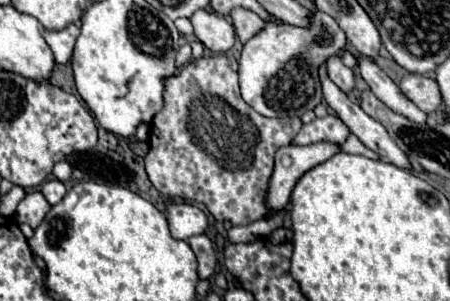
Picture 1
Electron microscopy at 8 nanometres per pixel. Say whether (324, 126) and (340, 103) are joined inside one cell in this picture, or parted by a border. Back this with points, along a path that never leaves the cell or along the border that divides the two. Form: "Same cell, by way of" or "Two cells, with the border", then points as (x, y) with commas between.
Two cells, with the border (331, 112), (341, 118), (341, 121), (351, 130), (351, 134)

